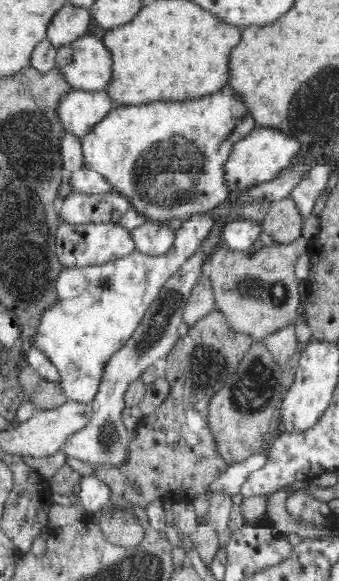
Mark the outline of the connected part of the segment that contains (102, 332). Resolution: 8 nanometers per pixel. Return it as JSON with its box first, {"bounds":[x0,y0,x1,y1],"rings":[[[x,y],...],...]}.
{"bounds":[32,211,213,404],"rings":[[[211,211],[192,213],[179,229],[175,245],[162,256],[152,256],[142,251],[135,250],[129,255],[110,259],[107,263],[88,265],[79,268],[65,268],[61,273],[61,279],[57,285],[57,293],[59,301],[57,305],[48,309],[43,318],[38,323],[38,333],[32,338],[32,342],[37,342],[45,354],[55,367],[58,369],[58,382],[64,389],[65,395],[70,401],[93,404],[99,387],[101,387],[101,379],[105,373],[105,365],[111,361],[111,357],[115,353],[119,353],[125,343],[133,337],[138,325],[143,321],[147,311],[157,299],[165,282],[179,269],[179,266],[187,259],[197,244],[205,239],[207,233],[213,227],[213,217]]]}

